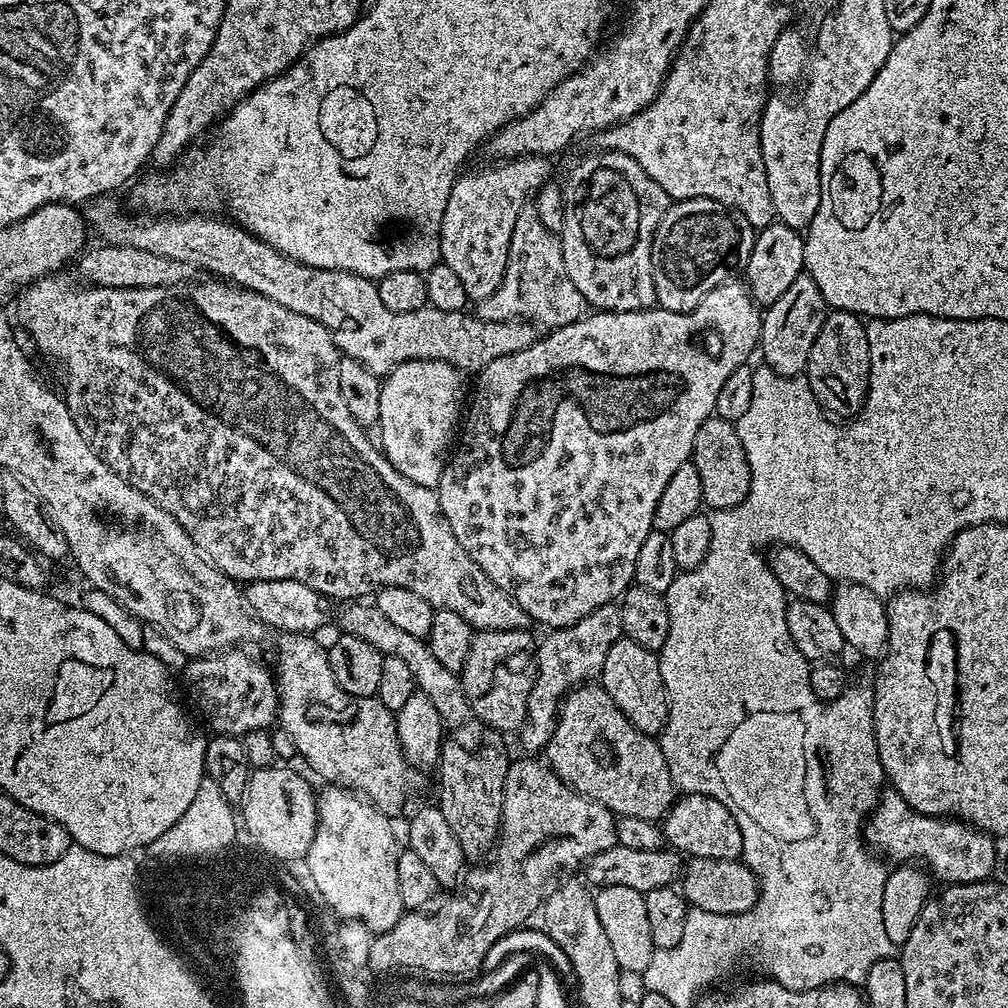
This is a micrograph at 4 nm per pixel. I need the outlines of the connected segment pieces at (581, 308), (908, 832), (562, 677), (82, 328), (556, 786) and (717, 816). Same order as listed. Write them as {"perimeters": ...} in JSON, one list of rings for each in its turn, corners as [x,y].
{"perimeters":[[[[536,207],[521,208],[514,218],[514,230],[510,234],[502,282],[498,290],[490,294],[490,298],[479,301],[480,319],[490,322],[526,320],[544,330],[561,328],[582,319],[589,311],[590,305],[582,298],[578,286],[574,286],[566,272],[561,241],[557,233],[546,230],[542,218],[538,218]]],[[[891,790],[885,791],[876,801],[874,811],[863,825],[862,836],[867,847],[881,857],[896,860],[892,862],[919,862],[944,886],[989,879],[996,868],[997,841],[988,833],[965,824],[963,820],[916,812]]],[[[615,603],[602,606],[586,618],[574,622],[565,628],[554,628],[547,633],[548,637],[539,641],[536,650],[536,677],[530,690],[530,698],[526,706],[526,718],[518,729],[520,744],[525,753],[539,753],[548,744],[552,732],[556,728],[558,705],[573,688],[592,682],[599,677],[602,666],[606,662],[606,653],[610,646],[622,638],[622,618],[620,609]]],[[[53,274],[44,276],[41,280],[36,281],[34,284],[29,284],[27,288],[23,289],[14,300],[17,316],[15,316],[15,319],[18,321],[18,324],[18,319],[20,319],[21,326],[28,331],[29,338],[36,343],[36,348],[42,355],[49,356],[50,359],[57,360],[60,363],[60,368],[64,371],[62,399],[74,418],[74,426],[78,426],[78,430],[85,442],[126,483],[134,486],[142,494],[146,494],[154,503],[162,506],[162,510],[170,513],[178,522],[178,526],[182,526],[182,530],[186,530],[186,534],[190,534],[190,538],[198,546],[198,550],[211,560],[212,565],[218,571],[224,572],[231,580],[237,582],[251,582],[254,580],[293,580],[294,582],[302,582],[306,586],[310,586],[310,590],[319,592],[321,596],[329,601],[340,600],[339,602],[356,602],[361,598],[371,597],[377,590],[386,586],[398,586],[402,590],[414,590],[414,594],[418,594],[418,598],[426,598],[426,602],[430,602],[433,609],[445,608],[446,610],[454,610],[454,614],[462,614],[462,618],[466,618],[466,622],[472,625],[473,629],[481,632],[524,630],[529,627],[530,621],[526,610],[522,610],[522,606],[518,606],[518,602],[514,602],[510,598],[510,594],[506,594],[506,590],[502,590],[496,585],[478,566],[478,562],[474,562],[470,558],[470,554],[466,554],[466,550],[462,550],[458,538],[454,538],[454,530],[450,530],[450,522],[446,522],[446,518],[442,514],[439,495],[429,485],[415,484],[402,474],[398,474],[398,470],[394,470],[394,466],[384,457],[384,453],[380,451],[379,447],[373,441],[372,444],[368,441],[369,433],[361,428],[358,422],[354,422],[354,418],[350,418],[350,410],[346,410],[346,402],[342,402],[342,390],[338,390],[338,366],[342,356],[332,340],[332,335],[326,330],[326,326],[314,322],[314,318],[306,318],[306,314],[296,314],[294,310],[286,310],[286,306],[278,306],[278,302],[270,302],[270,298],[266,298],[257,292],[252,292],[249,288],[238,288],[235,284],[229,284],[219,278],[204,278],[208,280],[202,281],[201,284],[196,284],[197,282],[175,284],[173,288],[98,288],[95,286],[72,288],[71,278],[64,275]]],[[[536,758],[524,759],[528,760],[513,759],[506,770],[500,835],[494,845],[496,864],[480,862],[469,867],[462,876],[464,889],[457,896],[446,897],[431,910],[405,911],[404,917],[394,922],[390,930],[373,935],[368,965],[383,968],[386,965],[415,965],[420,974],[433,972],[431,975],[436,978],[471,977],[485,967],[488,951],[507,932],[522,927],[535,912],[537,915],[541,911],[546,889],[553,883],[552,875],[559,868],[576,868],[579,864],[581,867],[594,854],[616,845],[617,817],[610,809],[580,795],[571,784],[559,780],[547,763],[540,761],[539,764]]],[[[690,792],[681,795],[662,821],[664,839],[669,849],[688,858],[718,858],[719,860],[740,860],[744,854],[742,830],[718,798]]]]}

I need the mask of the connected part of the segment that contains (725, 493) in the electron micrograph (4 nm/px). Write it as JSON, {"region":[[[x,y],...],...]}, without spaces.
{"region":[[[715,414],[707,416],[702,426],[698,426],[698,434],[694,434],[690,463],[698,470],[698,478],[702,478],[702,498],[704,504],[710,506],[709,509],[733,508],[742,502],[742,498],[746,498],[750,488],[750,466],[746,462],[746,450],[742,450],[742,438],[738,438],[738,430],[733,421],[723,420]]]}

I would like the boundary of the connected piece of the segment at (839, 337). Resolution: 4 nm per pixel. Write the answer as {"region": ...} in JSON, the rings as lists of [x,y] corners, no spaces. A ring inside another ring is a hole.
{"region":[[[829,311],[814,346],[810,346],[810,358],[806,379],[816,401],[825,413],[836,418],[851,418],[861,411],[868,399],[868,375],[870,374],[870,350],[865,321],[855,312]]]}

